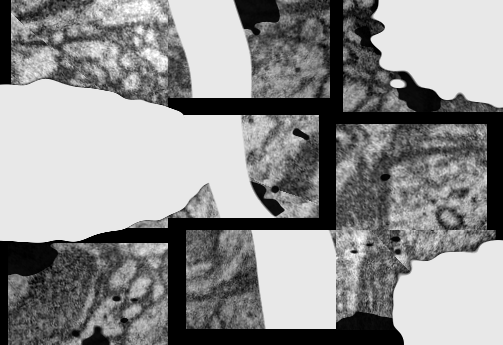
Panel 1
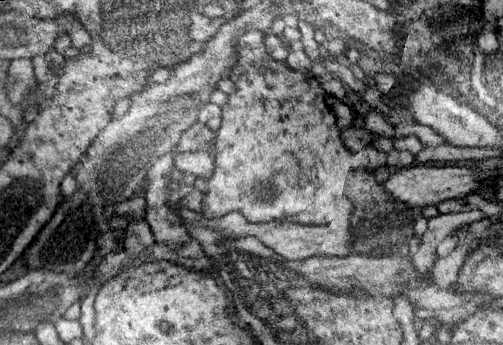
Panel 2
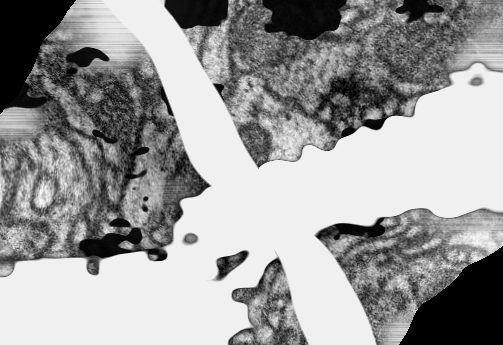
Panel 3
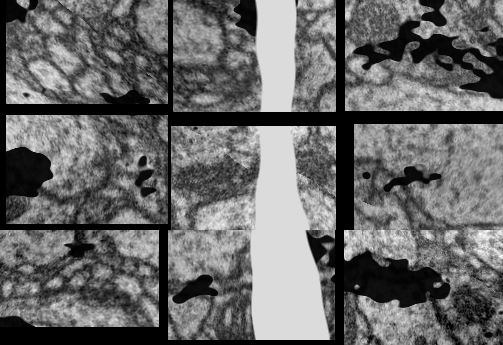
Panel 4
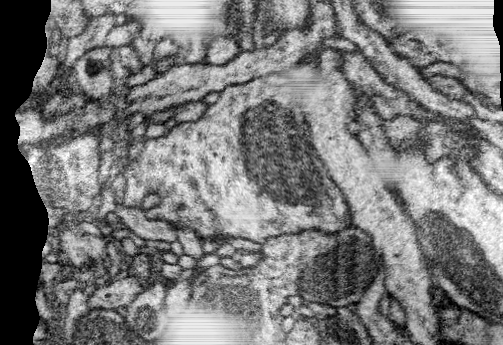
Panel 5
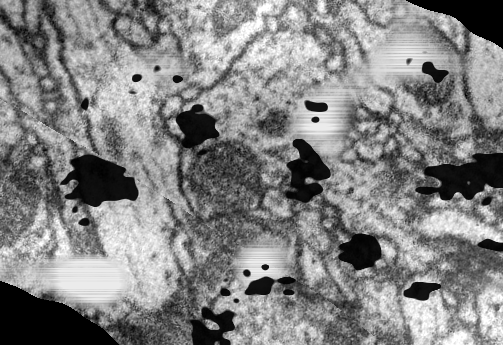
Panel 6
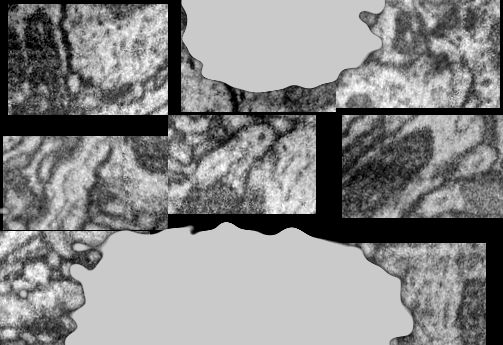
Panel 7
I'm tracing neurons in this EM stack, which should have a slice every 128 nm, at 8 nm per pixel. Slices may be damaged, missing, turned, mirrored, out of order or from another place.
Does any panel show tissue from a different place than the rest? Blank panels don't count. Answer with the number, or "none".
4

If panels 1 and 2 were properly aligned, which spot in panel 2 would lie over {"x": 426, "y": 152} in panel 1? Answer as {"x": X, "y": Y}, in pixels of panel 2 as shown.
{"x": 161, "y": 251}

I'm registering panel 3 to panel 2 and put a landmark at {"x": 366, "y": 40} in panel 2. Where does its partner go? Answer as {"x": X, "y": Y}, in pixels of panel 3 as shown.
{"x": 409, "y": 97}

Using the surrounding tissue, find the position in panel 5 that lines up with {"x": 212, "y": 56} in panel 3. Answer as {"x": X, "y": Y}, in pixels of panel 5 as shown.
{"x": 389, "y": 229}

